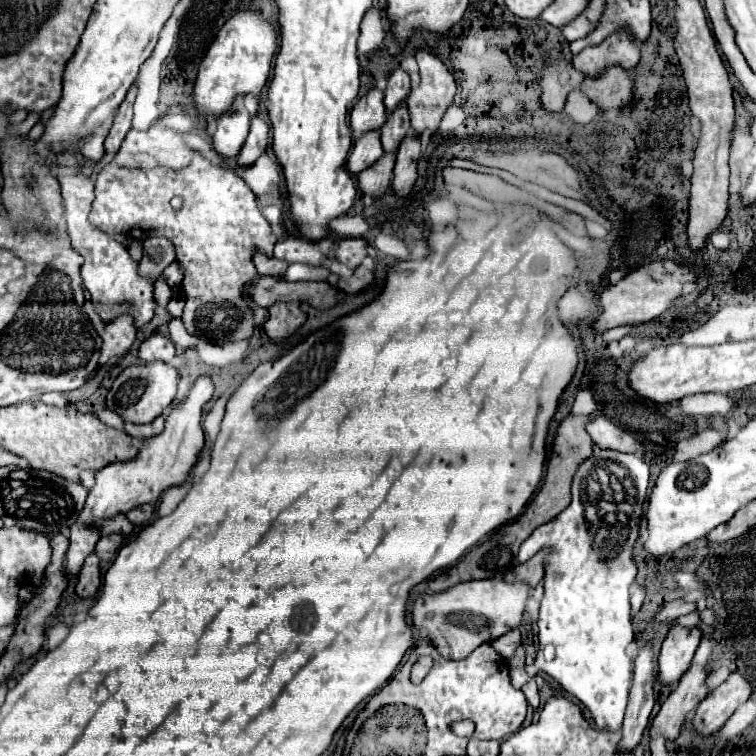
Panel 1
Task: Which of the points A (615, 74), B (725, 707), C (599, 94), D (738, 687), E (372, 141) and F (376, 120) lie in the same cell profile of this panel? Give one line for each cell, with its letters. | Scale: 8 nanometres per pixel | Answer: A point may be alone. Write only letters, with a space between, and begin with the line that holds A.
A C
B D
E
F

